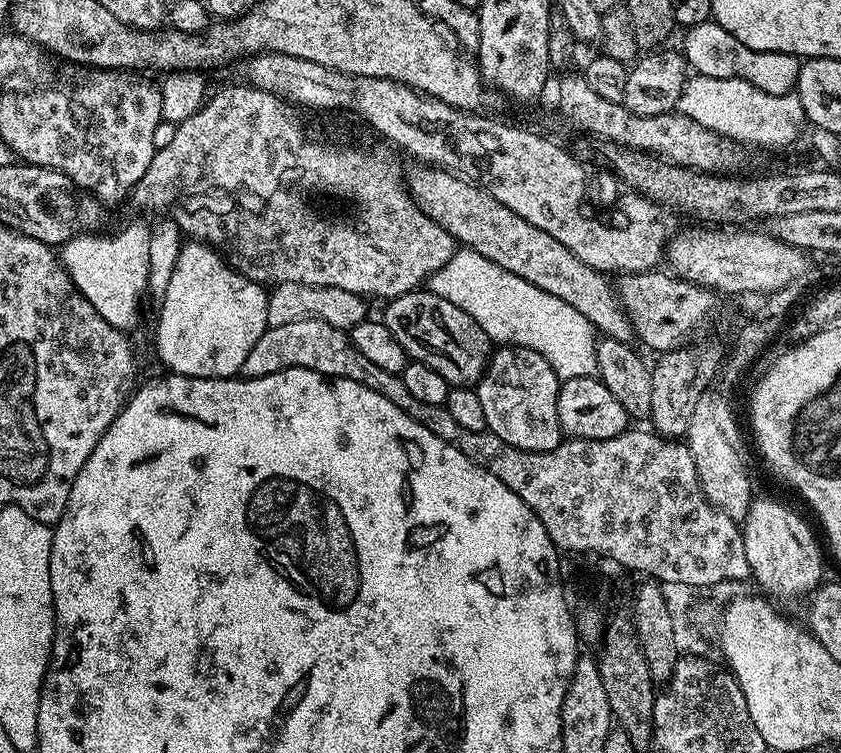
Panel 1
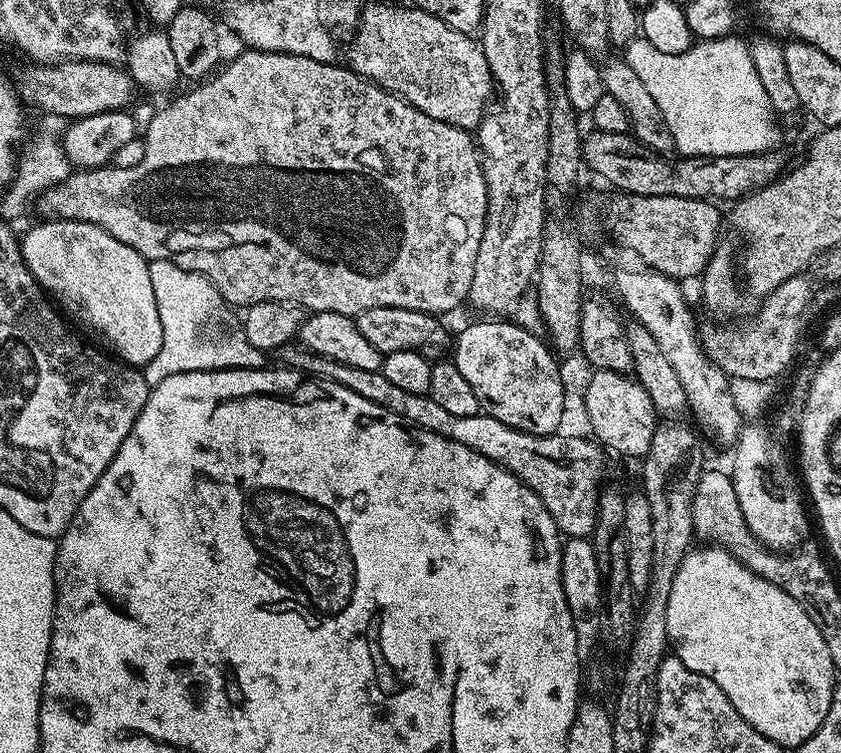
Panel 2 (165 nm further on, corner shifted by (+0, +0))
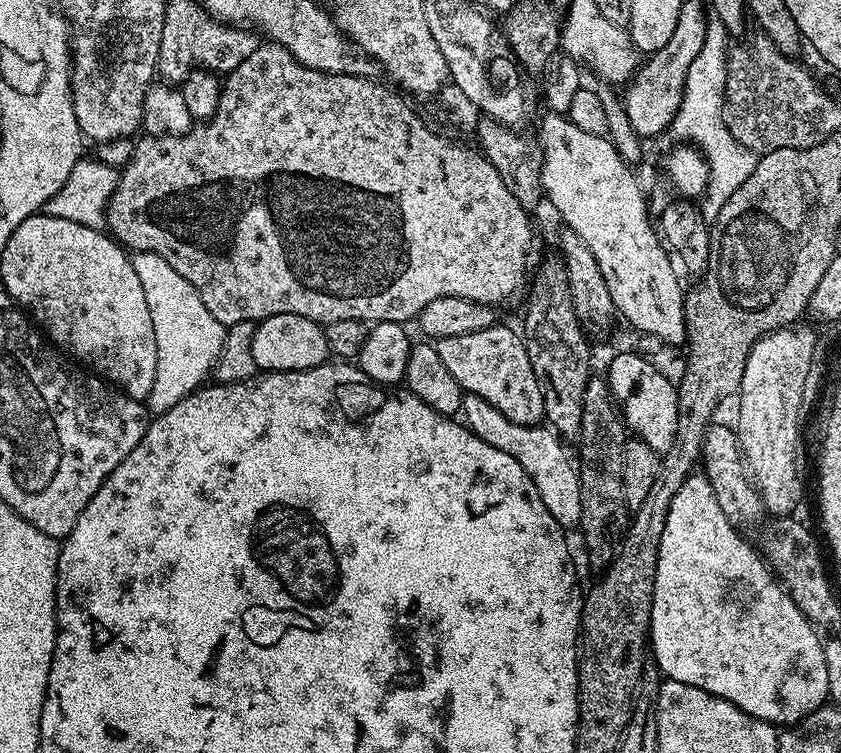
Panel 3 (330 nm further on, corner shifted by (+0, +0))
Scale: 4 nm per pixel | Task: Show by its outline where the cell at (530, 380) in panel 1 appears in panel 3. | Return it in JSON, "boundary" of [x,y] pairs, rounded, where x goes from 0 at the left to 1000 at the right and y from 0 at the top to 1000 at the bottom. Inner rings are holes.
{"boundary":[[[591,428],[585,432],[584,436],[578,438],[568,438],[567,441],[560,441],[559,444],[545,444],[540,449],[526,449],[517,453],[521,471],[524,473],[526,481],[530,487],[535,490],[535,497],[540,497],[540,502],[545,502],[547,514],[552,517],[553,522],[561,522],[571,529],[576,529],[578,534],[583,534],[584,539],[591,541],[606,558],[606,560],[625,564],[641,564],[647,558],[647,525],[644,523],[644,513],[640,507],[640,502],[635,497],[635,486],[630,486],[630,470],[628,469],[628,461],[623,457],[622,445],[617,440],[614,441],[609,436],[598,436],[598,429]]]}

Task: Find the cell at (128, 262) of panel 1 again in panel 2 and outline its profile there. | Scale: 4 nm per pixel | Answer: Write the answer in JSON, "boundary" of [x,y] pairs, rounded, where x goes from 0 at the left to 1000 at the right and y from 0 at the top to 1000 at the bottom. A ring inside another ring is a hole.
{"boundary":[[[52,292],[46,296],[26,313],[24,336],[48,381],[87,426],[90,424],[102,440],[111,441],[137,477],[158,486],[176,483],[193,459],[193,422],[188,422],[188,401],[183,401],[177,347],[164,332],[150,327],[150,321],[140,321],[140,316],[107,295]]]}

